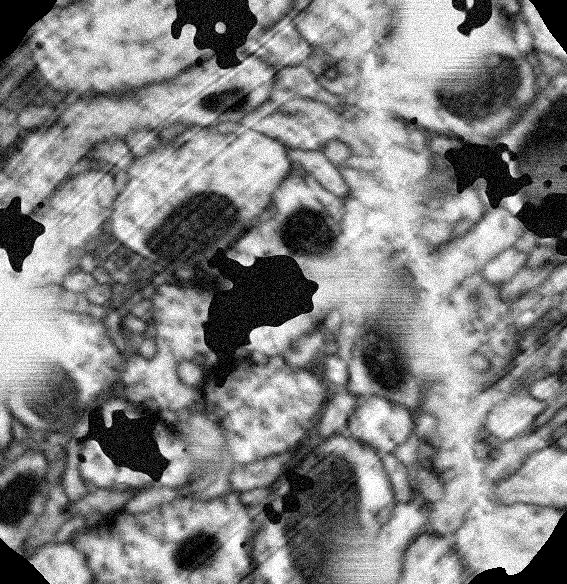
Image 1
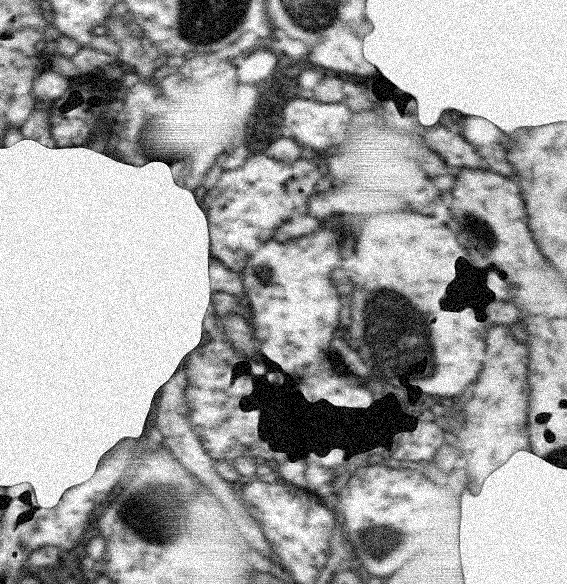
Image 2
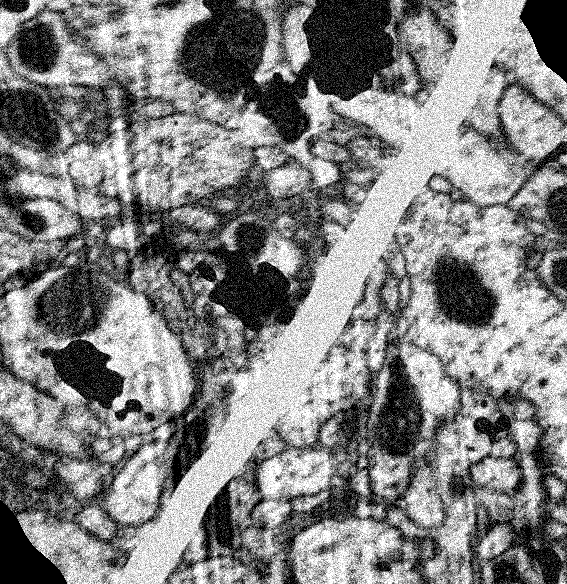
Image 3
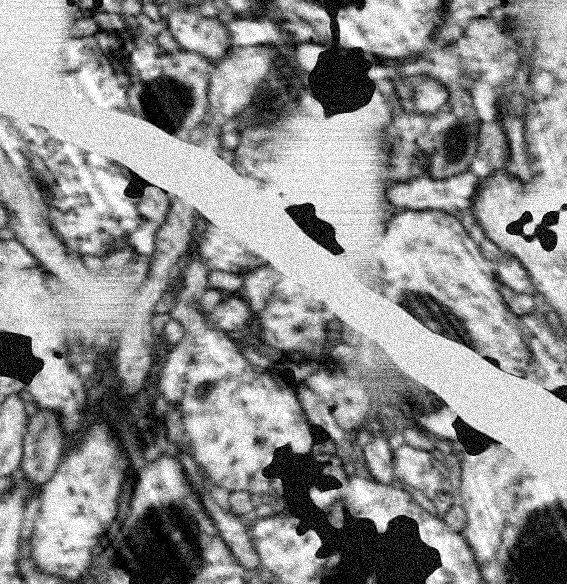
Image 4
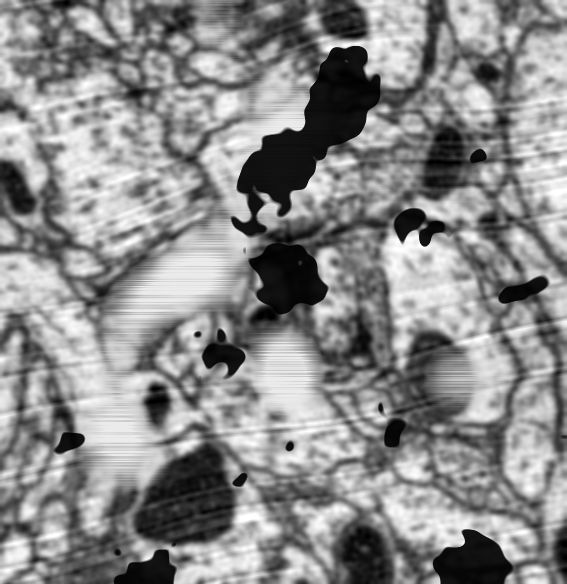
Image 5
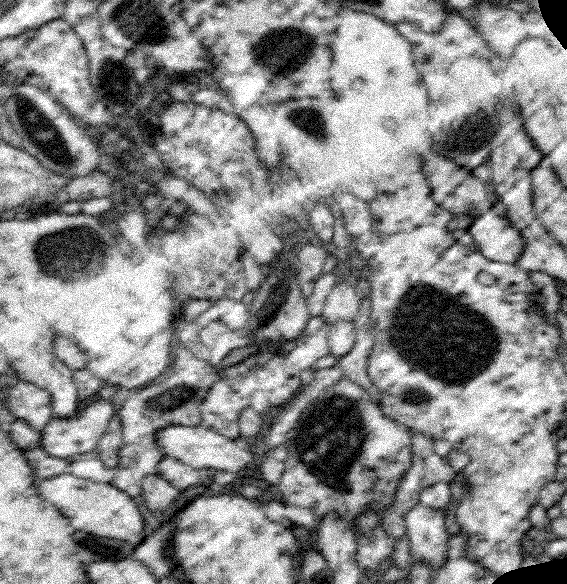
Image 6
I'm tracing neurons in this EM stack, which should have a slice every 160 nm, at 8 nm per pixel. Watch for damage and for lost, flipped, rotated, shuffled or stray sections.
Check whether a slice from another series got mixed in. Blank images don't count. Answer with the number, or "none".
none

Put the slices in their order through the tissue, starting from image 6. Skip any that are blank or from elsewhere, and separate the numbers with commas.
6, 3, 5, 4, 2, 1

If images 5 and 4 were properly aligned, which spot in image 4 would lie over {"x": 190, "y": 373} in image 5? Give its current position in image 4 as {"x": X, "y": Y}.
{"x": 188, "y": 377}

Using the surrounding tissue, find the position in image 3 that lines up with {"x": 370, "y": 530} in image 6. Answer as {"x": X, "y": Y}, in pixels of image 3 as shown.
{"x": 452, "y": 509}

